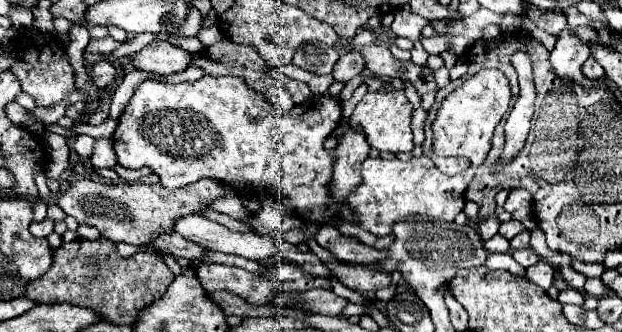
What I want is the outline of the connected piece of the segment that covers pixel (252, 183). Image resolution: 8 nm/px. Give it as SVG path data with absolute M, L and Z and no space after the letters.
M205 75L195 83L183 81L177 85L157 79L145 79L135 89L129 105L119 117L119 125L113 133L113 147L119 165L127 169L149 167L159 177L159 183L167 189L179 189L203 177L231 183L239 187L239 191L247 191L247 195L263 195L271 193L271 189L281 189L289 193L289 213L299 213L299 219L307 223L331 225L339 221L339 205L329 193L333 167L323 141L331 131L335 131L339 119L341 105L335 97L313 97L311 101L297 105L289 113L281 113L271 107L271 103L261 93L245 87L243 77Z

